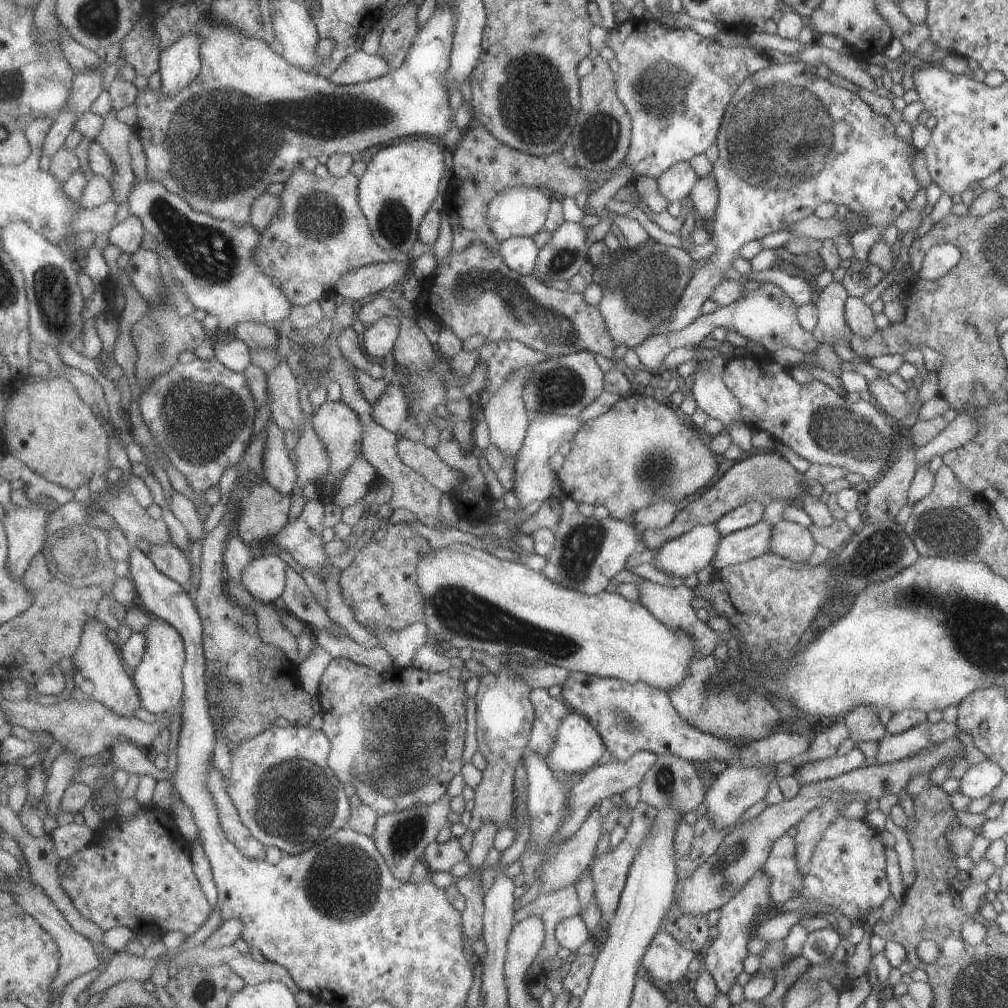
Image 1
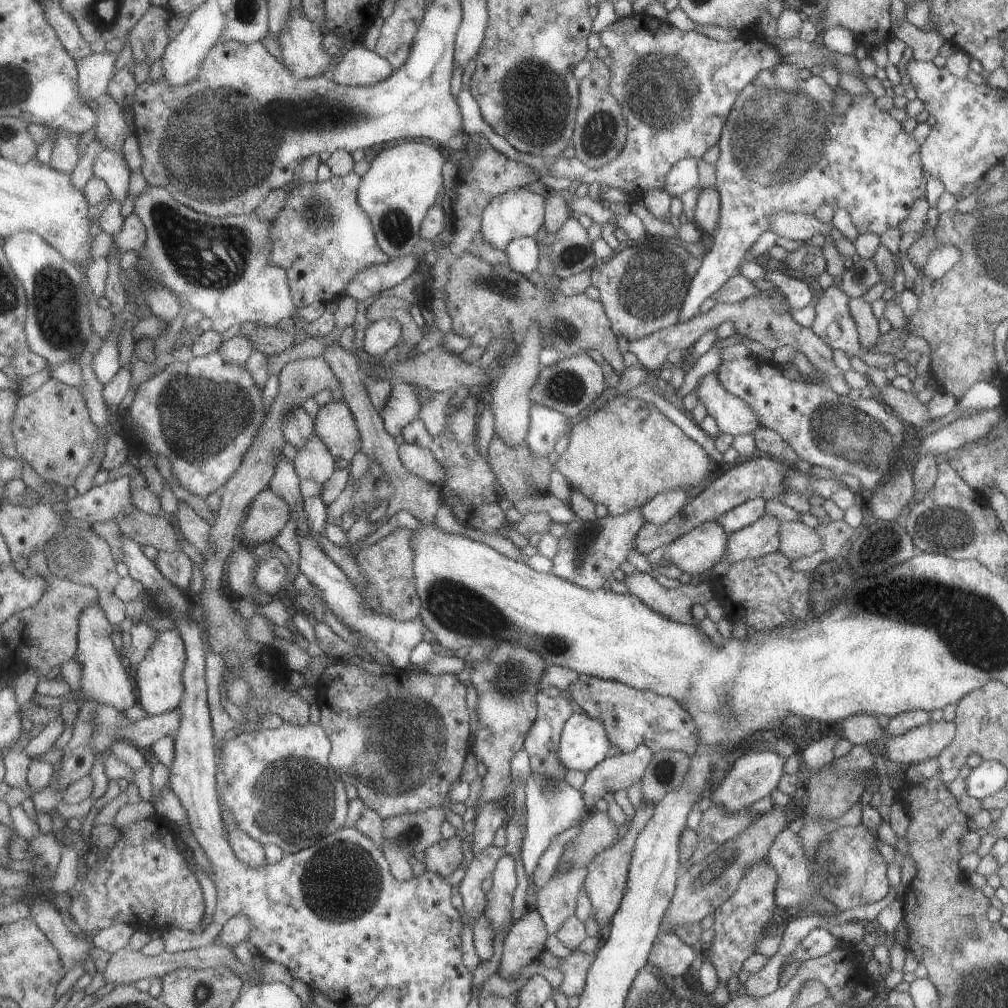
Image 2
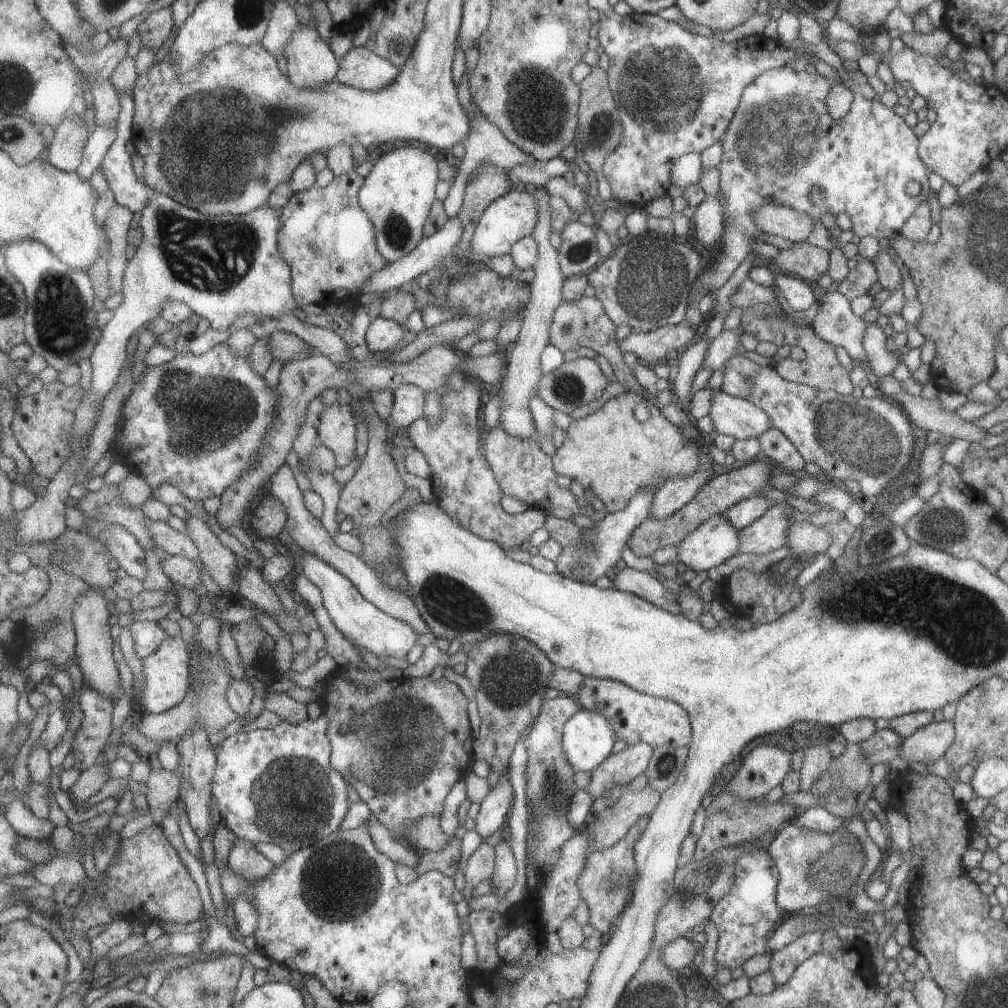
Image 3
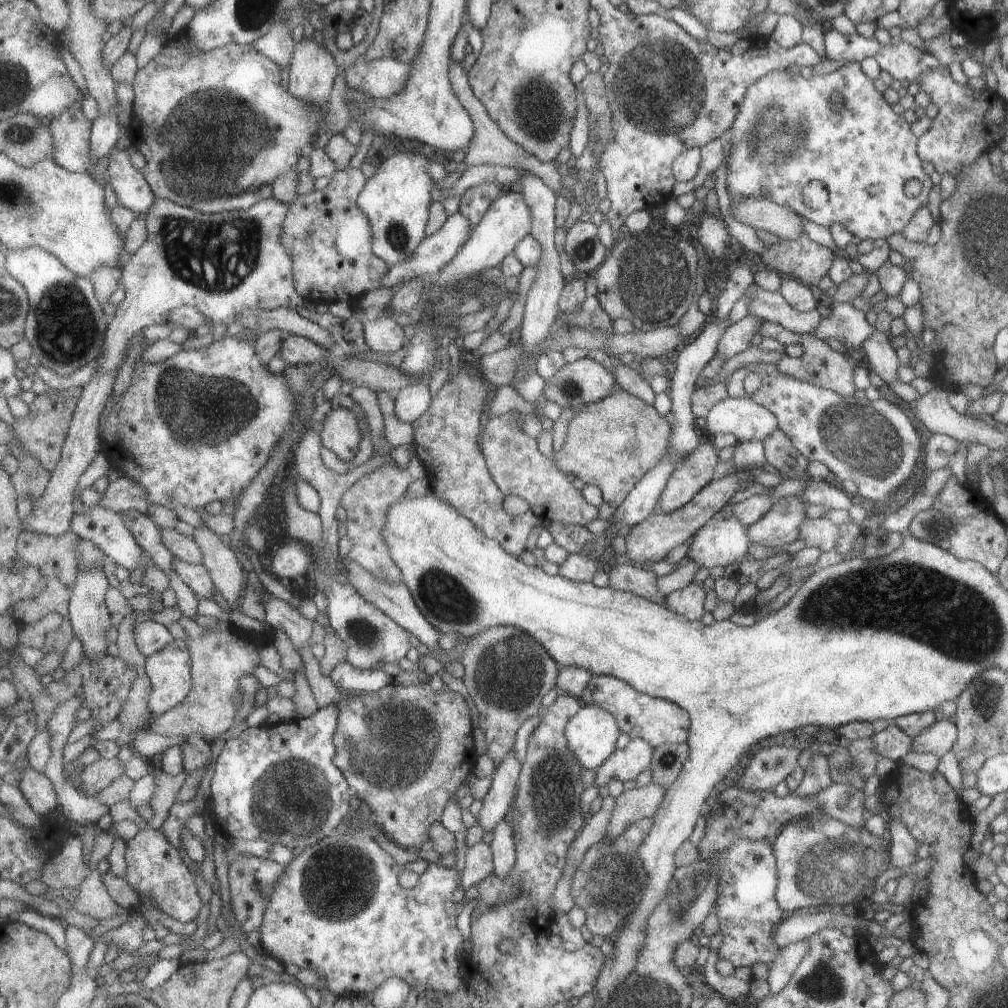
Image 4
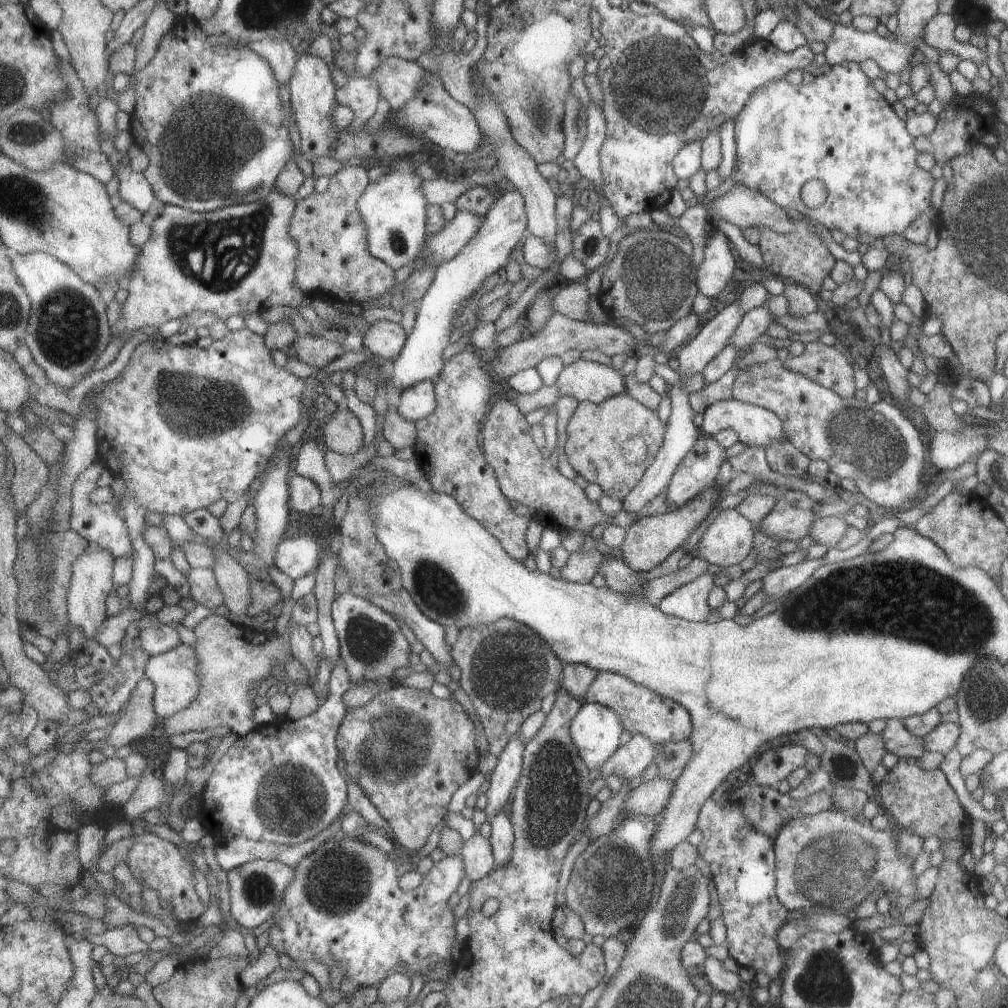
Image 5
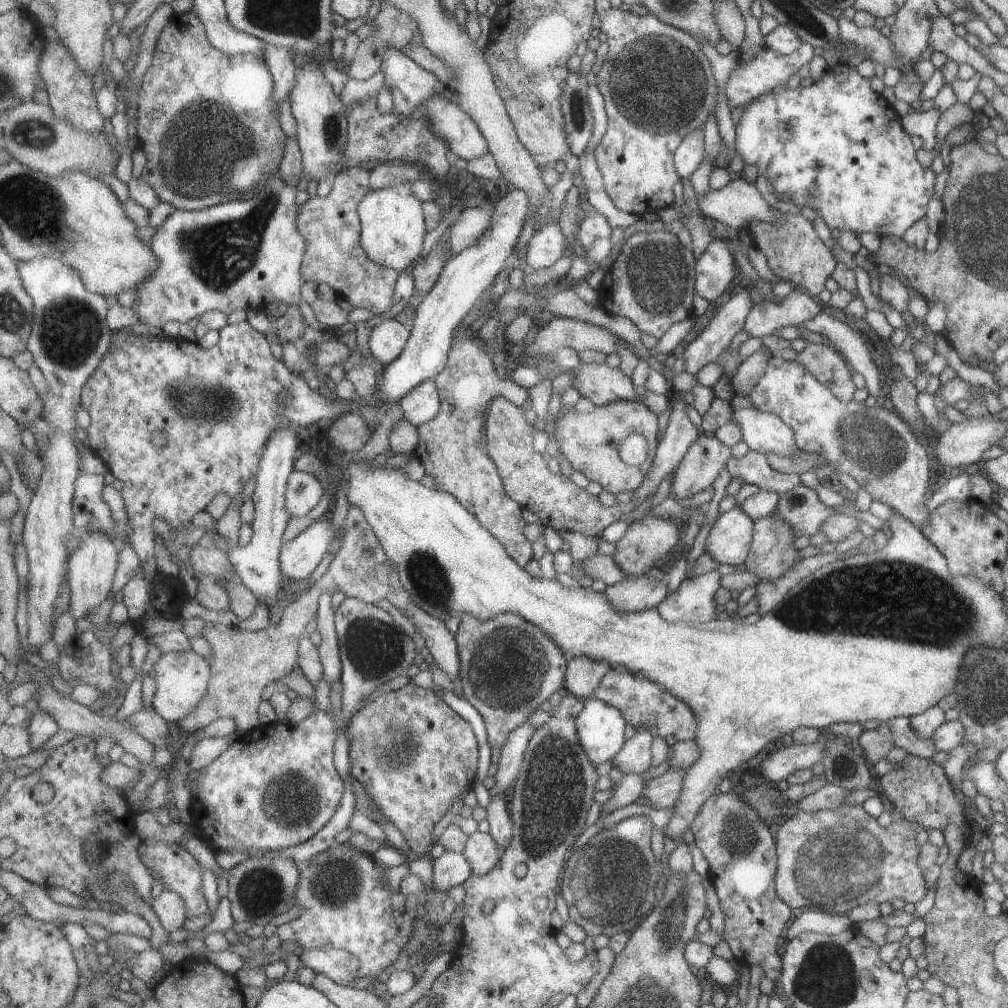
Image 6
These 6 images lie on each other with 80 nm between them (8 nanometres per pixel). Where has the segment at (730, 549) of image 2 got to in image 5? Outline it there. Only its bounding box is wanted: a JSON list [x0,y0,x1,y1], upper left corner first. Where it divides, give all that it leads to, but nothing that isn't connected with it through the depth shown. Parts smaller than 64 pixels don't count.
[756,489,817,541]

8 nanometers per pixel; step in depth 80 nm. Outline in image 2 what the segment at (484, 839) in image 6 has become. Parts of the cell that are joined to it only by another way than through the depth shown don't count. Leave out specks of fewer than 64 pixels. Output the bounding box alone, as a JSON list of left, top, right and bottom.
[459,845,505,928]

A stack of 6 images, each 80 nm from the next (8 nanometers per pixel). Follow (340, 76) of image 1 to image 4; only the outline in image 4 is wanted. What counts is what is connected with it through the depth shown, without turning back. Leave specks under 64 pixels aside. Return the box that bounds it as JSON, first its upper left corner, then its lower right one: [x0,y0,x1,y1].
[343,55,412,98]

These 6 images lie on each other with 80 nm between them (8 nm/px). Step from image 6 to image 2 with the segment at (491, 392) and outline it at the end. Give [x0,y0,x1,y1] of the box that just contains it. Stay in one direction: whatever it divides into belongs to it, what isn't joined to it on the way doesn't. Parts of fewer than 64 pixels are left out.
[402,396,551,538]

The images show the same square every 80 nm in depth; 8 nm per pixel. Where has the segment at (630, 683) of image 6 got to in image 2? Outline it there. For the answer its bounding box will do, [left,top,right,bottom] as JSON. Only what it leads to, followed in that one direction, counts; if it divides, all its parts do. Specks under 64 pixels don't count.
[566,675,700,757]

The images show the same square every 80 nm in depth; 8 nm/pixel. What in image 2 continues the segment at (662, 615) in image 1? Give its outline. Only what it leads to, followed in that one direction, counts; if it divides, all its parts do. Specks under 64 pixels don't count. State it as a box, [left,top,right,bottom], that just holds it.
[623,572,713,627]

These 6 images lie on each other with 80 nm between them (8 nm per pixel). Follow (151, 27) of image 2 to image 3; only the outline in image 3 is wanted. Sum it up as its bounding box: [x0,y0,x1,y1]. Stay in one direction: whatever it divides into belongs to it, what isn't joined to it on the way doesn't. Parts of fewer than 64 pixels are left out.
[137,7,176,52]

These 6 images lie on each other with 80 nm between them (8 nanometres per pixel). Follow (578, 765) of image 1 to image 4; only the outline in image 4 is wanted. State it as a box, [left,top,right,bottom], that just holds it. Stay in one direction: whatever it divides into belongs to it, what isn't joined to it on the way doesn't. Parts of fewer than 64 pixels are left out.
[566,704,621,770]

